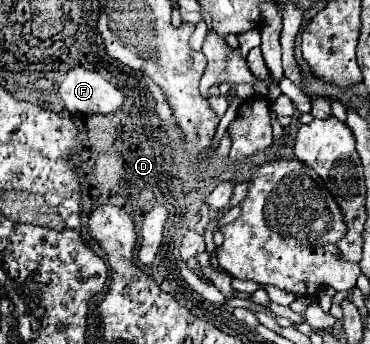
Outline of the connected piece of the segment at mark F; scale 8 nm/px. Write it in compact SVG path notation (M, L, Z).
M75 67L59 85L59 95L71 115L109 115L123 107L125 95L99 73Z

